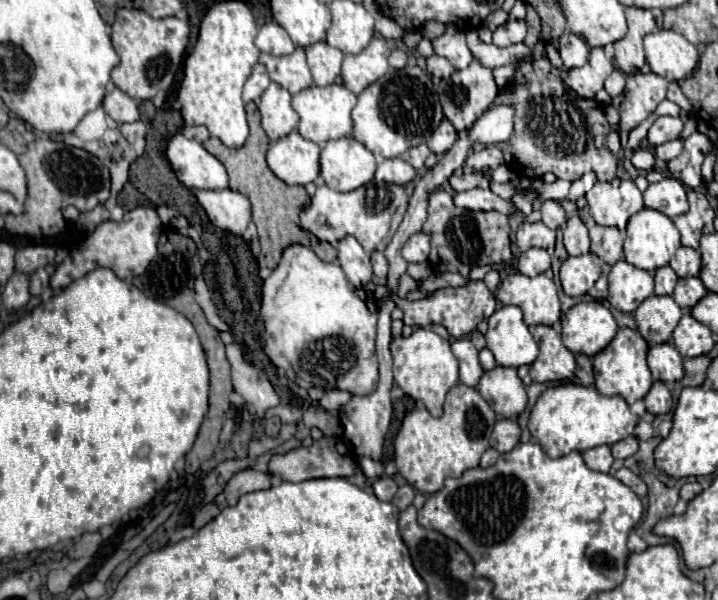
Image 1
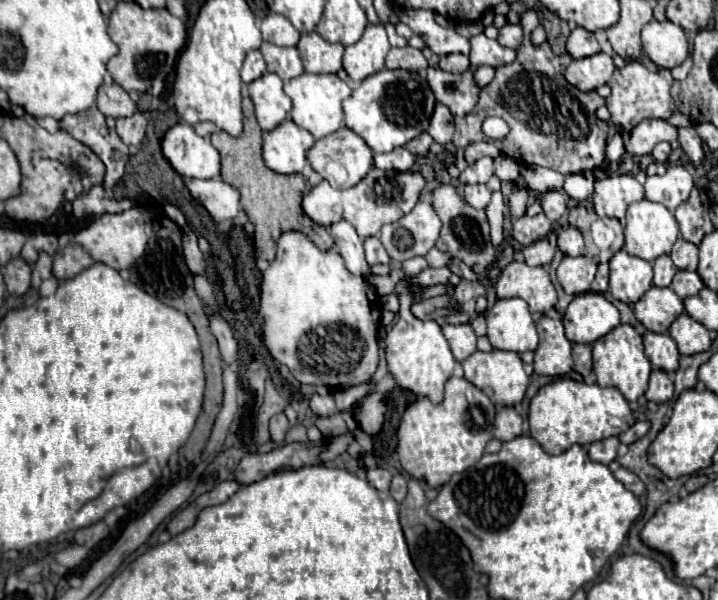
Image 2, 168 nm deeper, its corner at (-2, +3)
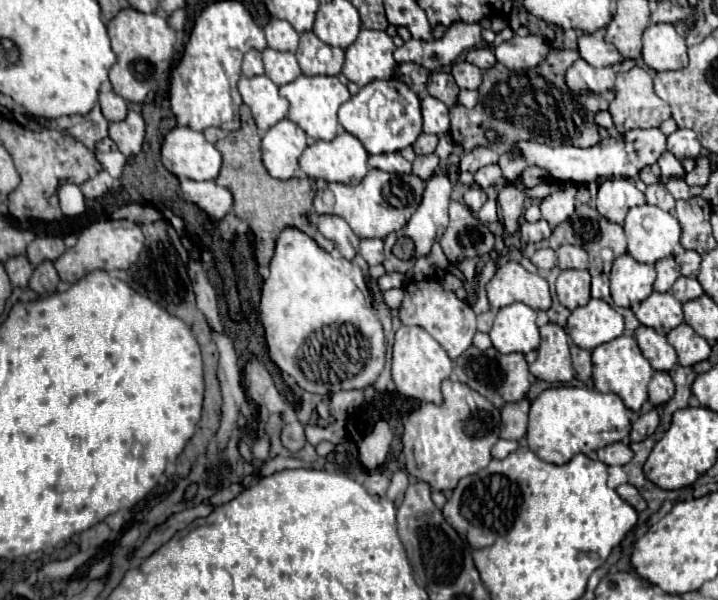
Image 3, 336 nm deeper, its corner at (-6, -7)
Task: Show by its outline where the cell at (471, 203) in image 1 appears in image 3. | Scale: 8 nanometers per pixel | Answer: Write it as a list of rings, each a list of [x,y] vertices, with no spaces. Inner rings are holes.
[[[472,185],[472,187],[468,187],[468,189],[464,191],[464,203],[466,203],[472,211],[478,211],[478,209],[486,203],[486,193],[484,193],[480,187]]]

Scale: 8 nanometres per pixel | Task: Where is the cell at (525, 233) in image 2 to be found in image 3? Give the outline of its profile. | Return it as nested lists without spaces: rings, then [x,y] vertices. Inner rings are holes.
[[[540,219],[536,223],[528,223],[528,221],[520,223],[520,239],[524,243],[544,241],[544,239],[550,237],[550,233],[552,233],[552,229],[550,229],[550,225],[544,219]]]

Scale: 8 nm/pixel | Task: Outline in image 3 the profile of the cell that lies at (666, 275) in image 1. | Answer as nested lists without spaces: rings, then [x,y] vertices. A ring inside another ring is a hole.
[[[666,257],[656,263],[656,273],[658,275],[654,281],[654,289],[660,293],[666,293],[670,291],[674,281],[680,277],[680,265],[674,261],[674,257]]]

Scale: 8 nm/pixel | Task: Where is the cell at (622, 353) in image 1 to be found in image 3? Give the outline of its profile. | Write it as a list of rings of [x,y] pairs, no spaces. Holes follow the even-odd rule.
[[[620,335],[620,337],[596,347],[592,351],[592,365],[594,365],[594,371],[592,371],[594,387],[600,393],[616,393],[616,395],[620,395],[620,399],[624,401],[624,405],[628,409],[640,411],[642,403],[648,399],[648,381],[652,379],[654,369],[640,353],[636,339],[632,335]]]

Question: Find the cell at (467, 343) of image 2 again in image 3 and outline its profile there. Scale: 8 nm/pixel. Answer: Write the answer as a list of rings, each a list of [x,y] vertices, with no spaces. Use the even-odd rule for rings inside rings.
[[[426,277],[422,281],[408,281],[404,285],[404,301],[398,307],[398,317],[404,325],[424,327],[448,353],[450,359],[458,359],[470,345],[476,333],[476,315],[468,301],[456,297],[454,291],[442,289],[436,277]]]

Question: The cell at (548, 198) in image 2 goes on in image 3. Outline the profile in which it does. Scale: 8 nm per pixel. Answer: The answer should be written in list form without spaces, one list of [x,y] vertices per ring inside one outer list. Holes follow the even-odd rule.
[[[554,181],[554,185],[556,189],[540,201],[542,217],[548,221],[550,227],[556,227],[568,219],[568,215],[574,211],[574,199],[578,193],[578,187],[574,183],[562,187],[562,183]]]

